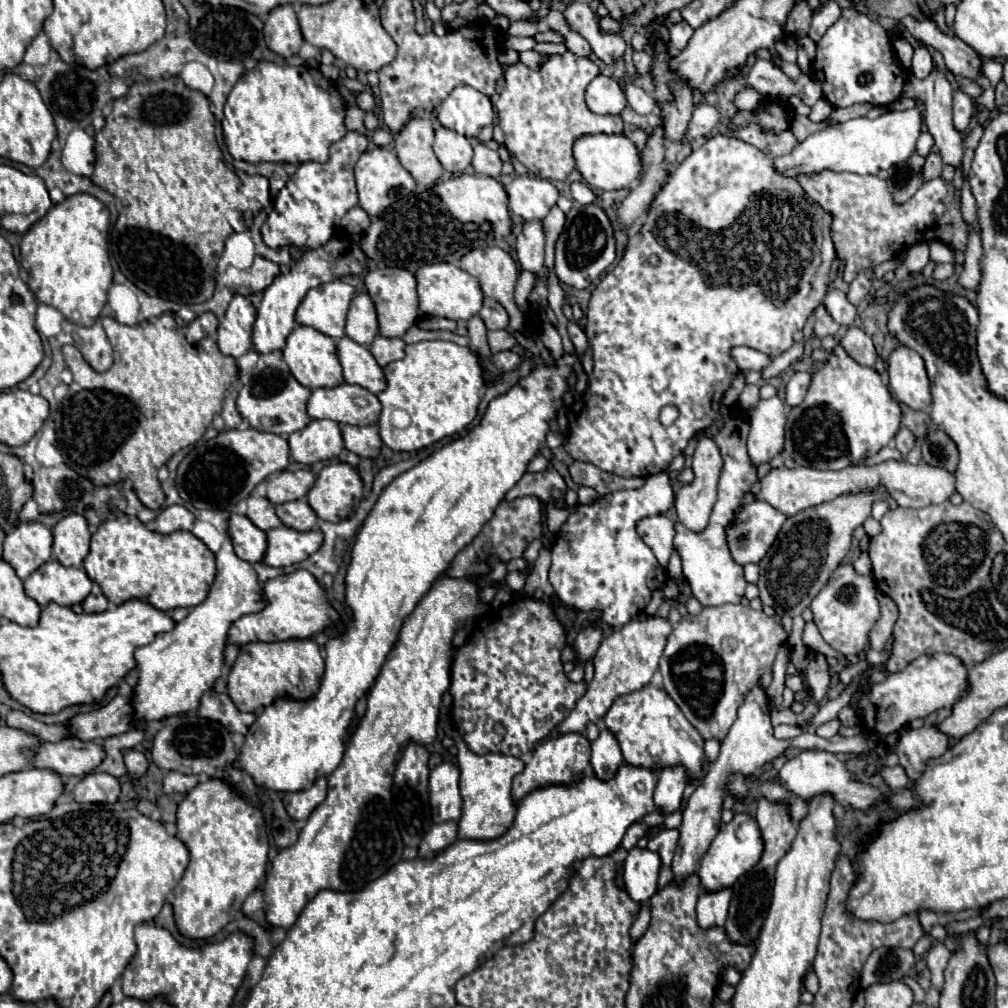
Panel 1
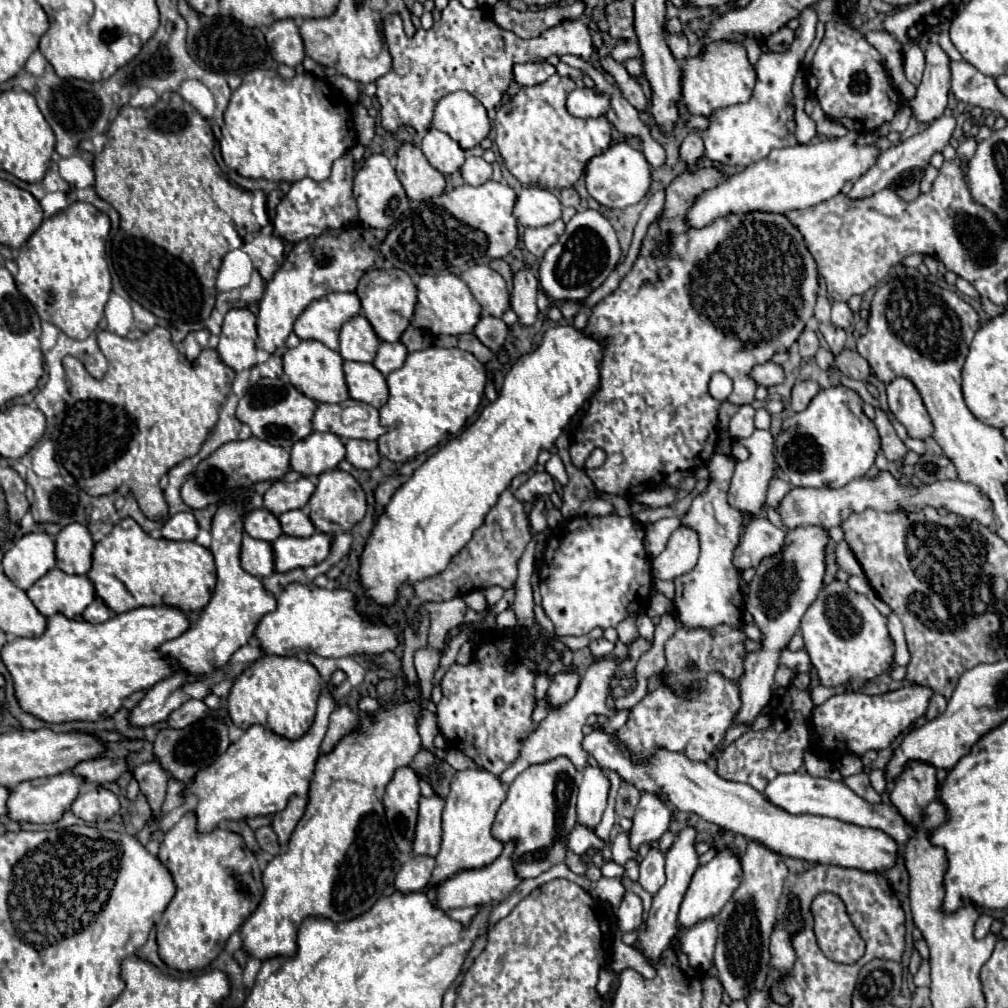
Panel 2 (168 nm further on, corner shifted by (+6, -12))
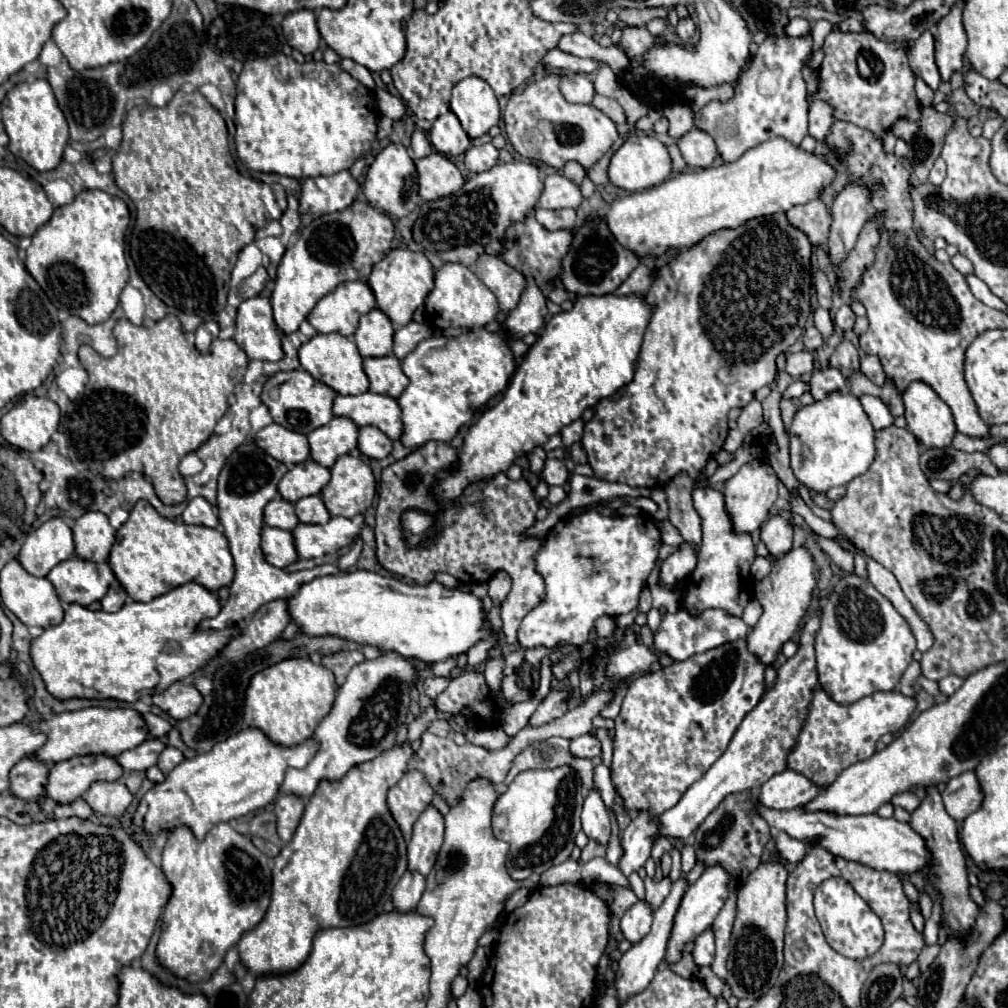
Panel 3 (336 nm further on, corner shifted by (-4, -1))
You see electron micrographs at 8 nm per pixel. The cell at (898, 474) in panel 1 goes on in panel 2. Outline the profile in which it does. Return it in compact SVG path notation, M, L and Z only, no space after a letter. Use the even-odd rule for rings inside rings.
M882 470L878 474L866 474L862 478L848 482L842 488L792 488L784 496L784 500L778 504L776 510L782 518L782 524L788 530L794 530L804 524L834 528L834 526L840 526L850 514L864 512L866 508L872 508L878 512L900 512L900 510L920 512L926 506L946 508L948 512L960 514L970 520L978 520L984 526L990 526L994 520L990 502L974 484L966 484L960 480L942 480L934 484L922 484L922 486L904 486L888 470Z

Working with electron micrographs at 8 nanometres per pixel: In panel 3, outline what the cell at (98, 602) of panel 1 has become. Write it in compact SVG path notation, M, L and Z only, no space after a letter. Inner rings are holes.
M114 581L110 585L106 597L102 599L102 609L104 611L118 611L126 601L128 601L128 593L124 591L124 587L118 581Z

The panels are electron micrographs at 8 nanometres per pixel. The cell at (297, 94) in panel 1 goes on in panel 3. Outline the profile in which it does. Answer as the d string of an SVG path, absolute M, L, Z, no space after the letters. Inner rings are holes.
M284 53L246 61L236 81L234 105L236 153L252 171L278 173L294 179L334 175L350 169L356 159L368 155L376 141L376 123L380 113L374 93L348 75L338 63L296 63Z

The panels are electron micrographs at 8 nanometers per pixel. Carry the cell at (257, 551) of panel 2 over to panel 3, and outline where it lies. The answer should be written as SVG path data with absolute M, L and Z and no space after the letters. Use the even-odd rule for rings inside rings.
M264 525L262 529L262 551L266 561L274 567L288 567L298 559L292 533L270 525Z

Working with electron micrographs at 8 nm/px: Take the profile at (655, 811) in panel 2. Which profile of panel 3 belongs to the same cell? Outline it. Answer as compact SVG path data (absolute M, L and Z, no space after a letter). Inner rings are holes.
M640 811L636 819L632 819L632 823L624 829L620 839L622 857L618 859L616 867L626 877L630 877L634 871L644 867L644 863L650 859L654 833L656 833L656 823L648 811Z

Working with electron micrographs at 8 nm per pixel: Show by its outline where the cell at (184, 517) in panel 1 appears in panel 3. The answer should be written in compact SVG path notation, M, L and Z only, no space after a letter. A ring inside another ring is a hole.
M196 497L188 501L184 513L182 513L184 523L190 525L206 525L206 527L218 527L218 515L214 513L212 505L204 497Z

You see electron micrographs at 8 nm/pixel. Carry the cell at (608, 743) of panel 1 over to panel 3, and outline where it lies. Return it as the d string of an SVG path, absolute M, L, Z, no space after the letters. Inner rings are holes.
M590 791L590 795L584 801L584 811L582 811L582 831L588 835L588 839L608 845L610 841L610 815L604 807L604 801L600 799L598 791Z

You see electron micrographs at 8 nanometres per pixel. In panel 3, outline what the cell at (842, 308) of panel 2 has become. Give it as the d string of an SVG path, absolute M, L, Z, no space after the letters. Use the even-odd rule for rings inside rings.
M842 305L838 309L838 313L834 315L834 325L840 329L840 331L848 331L854 327L854 321L856 321L856 315L852 313L850 305Z

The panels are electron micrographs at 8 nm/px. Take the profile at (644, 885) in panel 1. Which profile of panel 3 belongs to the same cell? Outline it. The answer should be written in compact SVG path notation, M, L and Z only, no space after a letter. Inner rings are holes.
M638 901L624 913L620 921L620 931L630 945L636 945L644 939L650 925L652 925L652 909L646 901Z

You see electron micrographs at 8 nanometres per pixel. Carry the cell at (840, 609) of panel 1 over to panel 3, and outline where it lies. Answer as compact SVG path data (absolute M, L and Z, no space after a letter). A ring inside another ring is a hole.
M852 573L842 577L834 585L832 595L826 599L822 607L822 627L816 635L818 683L830 695L832 701L840 705L852 705L876 691L894 691L900 683L902 673L912 661L914 649L916 649L916 639L908 623L892 607L892 603L874 589L874 585L866 577L858 577Z

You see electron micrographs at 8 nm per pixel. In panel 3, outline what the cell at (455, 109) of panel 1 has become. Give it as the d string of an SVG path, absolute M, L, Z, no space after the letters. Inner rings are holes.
M466 77L454 85L450 109L456 113L470 139L488 133L488 129L500 121L498 99L480 77Z

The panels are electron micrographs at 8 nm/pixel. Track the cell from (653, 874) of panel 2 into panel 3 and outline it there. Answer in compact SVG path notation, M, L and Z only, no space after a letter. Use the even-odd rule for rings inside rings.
M646 877L644 883L646 883L646 901L648 901L650 909L656 911L662 905L662 901L668 897L672 883L668 877L664 877L660 883L654 883L650 877Z

